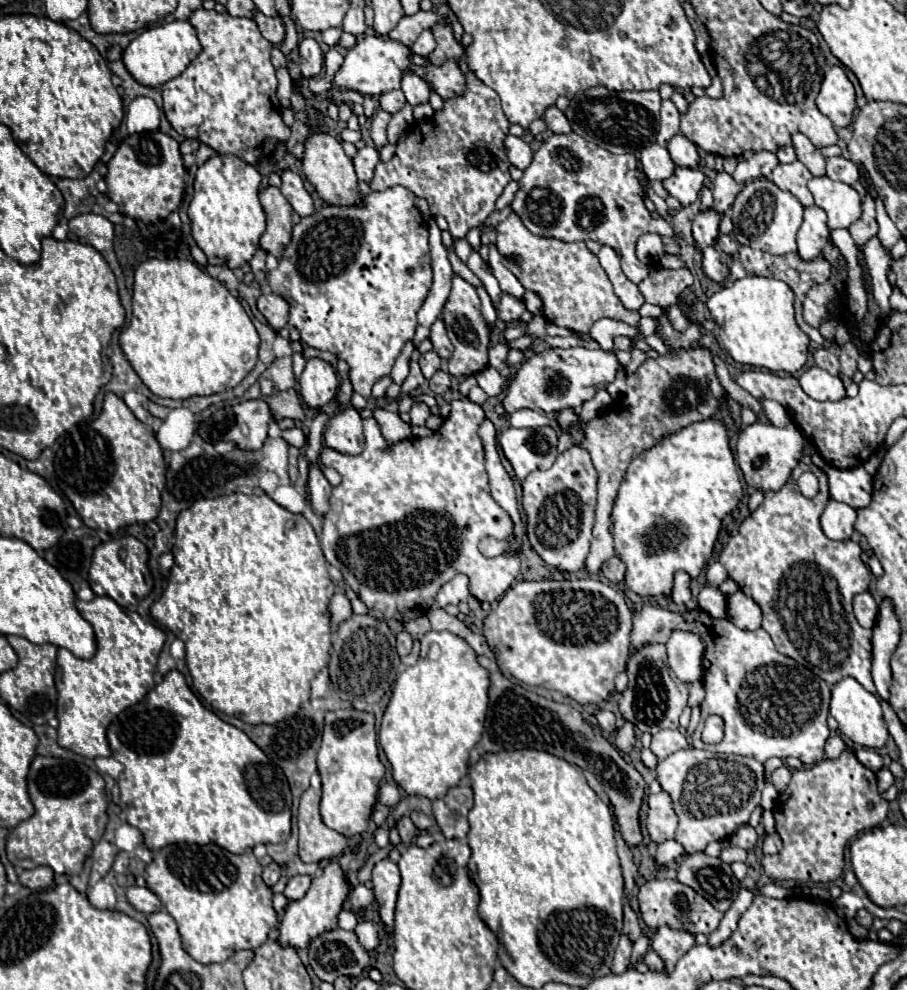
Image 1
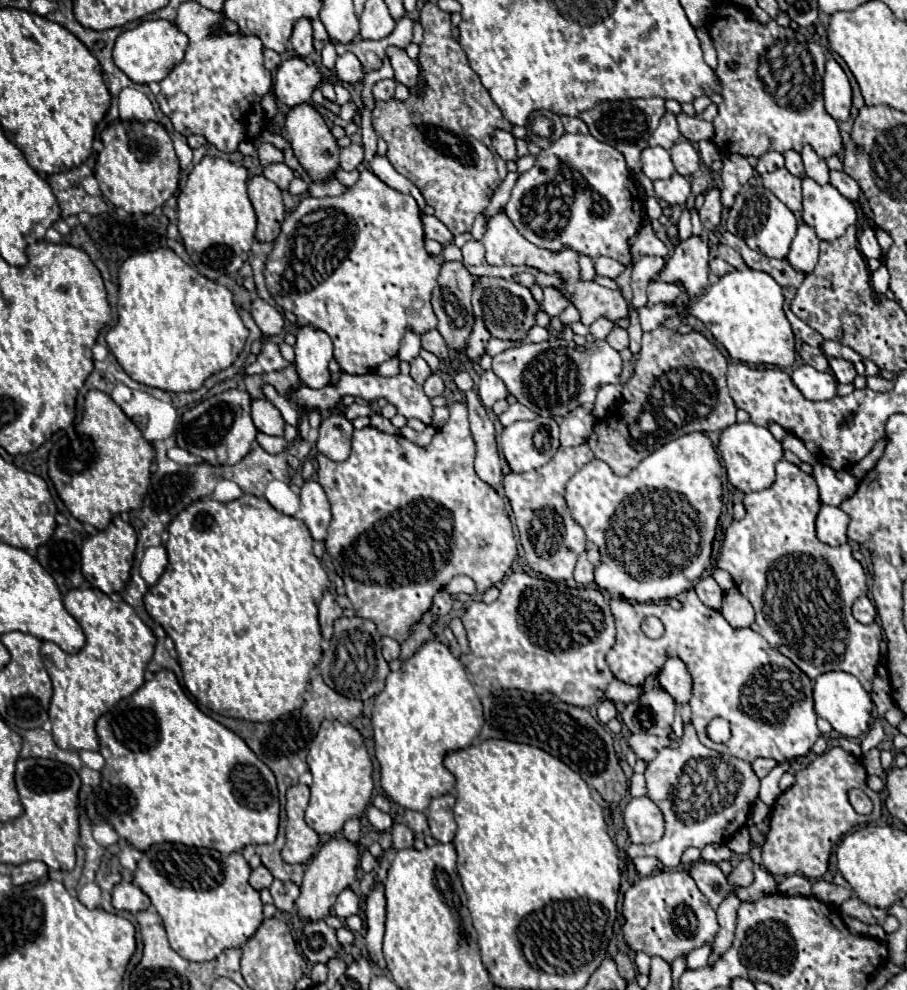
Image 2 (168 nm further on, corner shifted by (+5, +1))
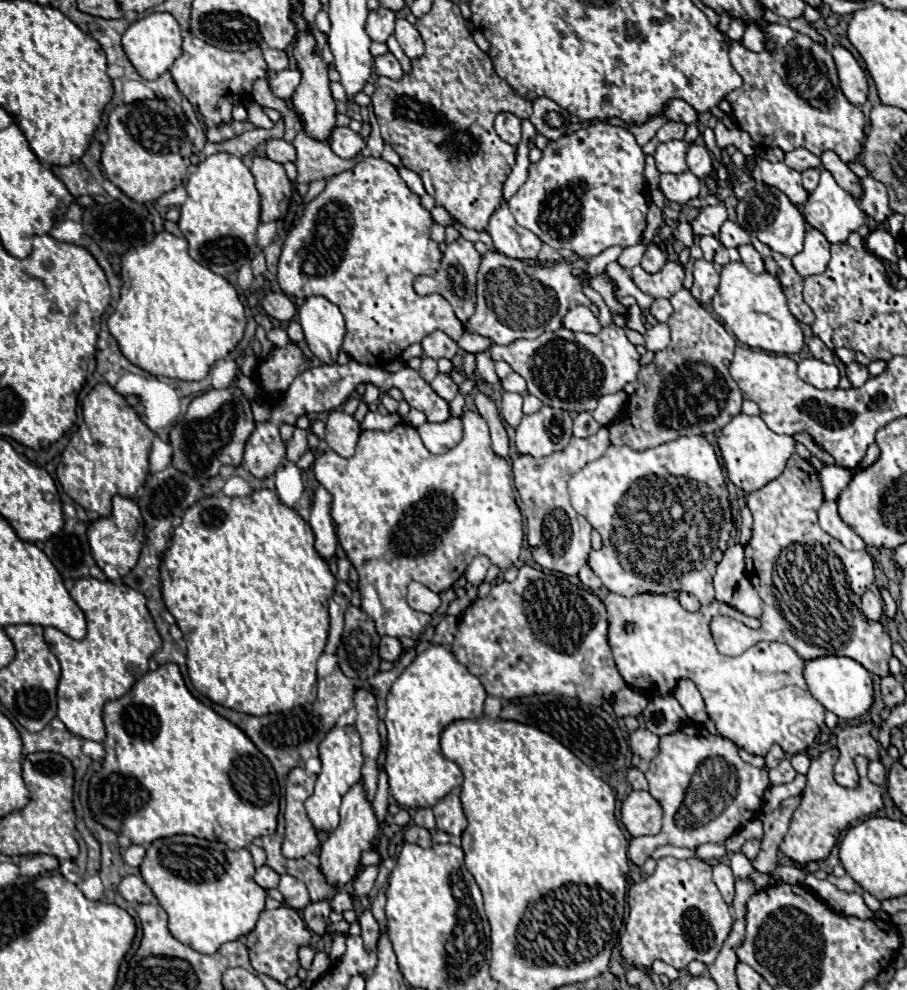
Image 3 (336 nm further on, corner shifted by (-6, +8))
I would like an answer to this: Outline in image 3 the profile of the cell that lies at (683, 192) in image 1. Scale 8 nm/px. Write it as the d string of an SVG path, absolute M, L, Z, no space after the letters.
M679 173L679 175L661 175L661 183L659 183L663 195L669 199L669 201L675 201L675 203L681 203L685 205L687 201L695 199L699 195L699 189L701 189L701 181L691 173Z

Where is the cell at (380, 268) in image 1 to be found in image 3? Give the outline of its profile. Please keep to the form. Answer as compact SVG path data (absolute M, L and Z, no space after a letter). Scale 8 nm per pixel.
M365 157L353 169L331 177L325 191L305 207L301 221L291 229L291 233L287 233L277 267L279 287L285 295L301 299L321 295L335 303L347 325L343 339L345 353L365 365L383 367L385 363L397 359L409 345L419 343L425 335L437 329L457 341L465 333L465 327L455 317L451 303L437 293L417 295L413 289L415 277L433 275L439 269L441 251L429 237L431 225L433 219L429 211L405 185L397 169L383 159Z

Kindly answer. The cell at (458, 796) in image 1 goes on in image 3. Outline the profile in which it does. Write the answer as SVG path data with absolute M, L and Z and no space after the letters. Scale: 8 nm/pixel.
M453 791L447 797L443 797L441 801L437 801L433 805L433 813L435 813L435 821L437 821L437 829L445 831L453 837L459 837L463 833L463 829L467 827L467 819L461 807L461 799L459 795Z

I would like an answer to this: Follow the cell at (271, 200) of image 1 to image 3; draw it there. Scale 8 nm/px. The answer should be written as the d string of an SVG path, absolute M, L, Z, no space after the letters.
M253 157L251 173L255 183L259 185L261 195L261 221L277 221L285 217L289 209L289 201L293 195L293 185L285 175L283 165L271 161L269 157Z

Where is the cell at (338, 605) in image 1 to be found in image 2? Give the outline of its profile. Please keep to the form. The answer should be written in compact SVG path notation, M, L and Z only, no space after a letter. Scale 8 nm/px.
M326 592L324 598L322 598L322 602L320 602L320 628L322 628L322 636L326 640L332 638L332 622L336 618L340 618L342 612L344 610L336 602L336 596L332 592Z

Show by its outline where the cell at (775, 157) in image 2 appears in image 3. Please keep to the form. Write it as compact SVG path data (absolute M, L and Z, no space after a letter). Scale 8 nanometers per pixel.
M795 149L791 153L785 155L785 165L795 169L795 171L805 171L805 169L819 169L821 167L821 159L807 151L807 149Z

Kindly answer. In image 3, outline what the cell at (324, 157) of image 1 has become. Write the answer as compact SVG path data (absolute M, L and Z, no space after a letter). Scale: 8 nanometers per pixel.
M297 5L293 11L291 11L291 21L295 21L295 27L297 27L297 33L295 33L295 47L293 47L293 57L297 61L297 69L301 73L301 83L297 85L291 101L293 101L293 107L295 111L299 113L301 121L303 121L303 129L315 137L315 139L321 139L321 141L327 141L329 135L331 135L331 129L335 127L335 101L331 97L331 91L329 91L329 77L327 77L327 63L321 59L321 55L317 55L317 43L315 43L315 37L301 13L301 5Z

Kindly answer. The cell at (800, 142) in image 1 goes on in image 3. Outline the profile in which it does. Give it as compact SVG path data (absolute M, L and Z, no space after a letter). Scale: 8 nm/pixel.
M825 151L821 155L823 167L835 177L835 181L847 191L851 193L851 197L855 197L855 201L859 201L859 197L863 197L863 187L859 185L859 177L849 169L847 163L843 163L835 153Z

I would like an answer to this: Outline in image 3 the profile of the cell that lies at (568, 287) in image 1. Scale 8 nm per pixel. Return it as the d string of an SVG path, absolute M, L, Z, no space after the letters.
M501 205L499 209L495 209L495 213L489 219L487 233L491 235L495 249L507 257L533 259L543 247L537 235L533 235L529 229L521 227L515 221L507 205Z

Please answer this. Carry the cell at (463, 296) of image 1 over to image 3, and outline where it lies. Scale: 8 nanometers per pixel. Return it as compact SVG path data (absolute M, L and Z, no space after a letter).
M459 237L457 241L447 245L441 265L433 277L417 277L415 279L415 291L419 295L429 295L429 293L443 295L453 305L453 311L461 319L461 323L465 323L475 313L475 275L479 271L479 263L481 263L481 255L473 247L473 243Z

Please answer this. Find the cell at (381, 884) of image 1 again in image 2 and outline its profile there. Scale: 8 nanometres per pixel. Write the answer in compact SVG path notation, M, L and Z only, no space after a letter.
M376 882L366 898L366 946L372 962L384 970L384 954L382 954L382 938L384 938L384 922L386 922L386 896L384 896L384 886Z

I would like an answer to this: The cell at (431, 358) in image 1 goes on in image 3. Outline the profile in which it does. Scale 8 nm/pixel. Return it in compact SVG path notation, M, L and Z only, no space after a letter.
M423 359L421 369L419 369L419 375L421 375L427 383L431 383L437 373L439 373L439 371L437 371L437 361L433 361L433 359Z

